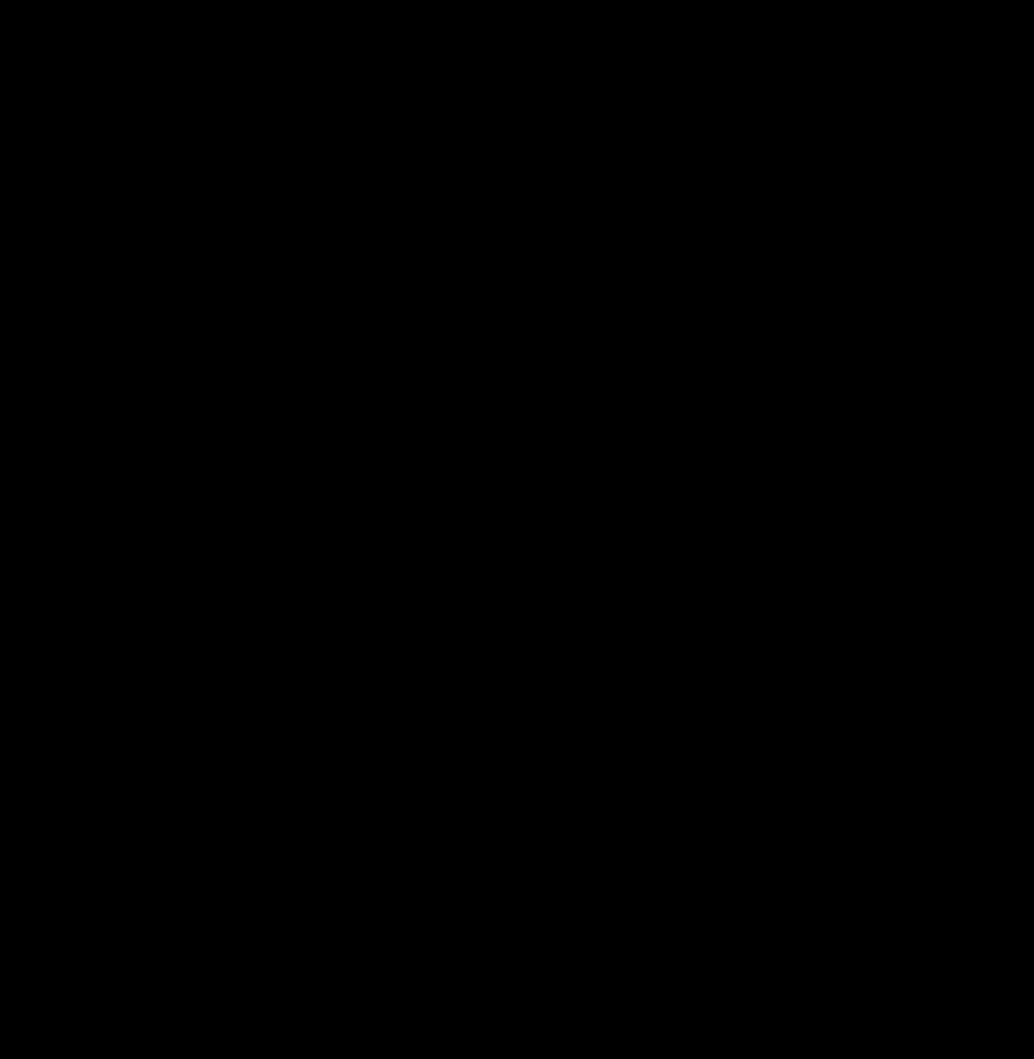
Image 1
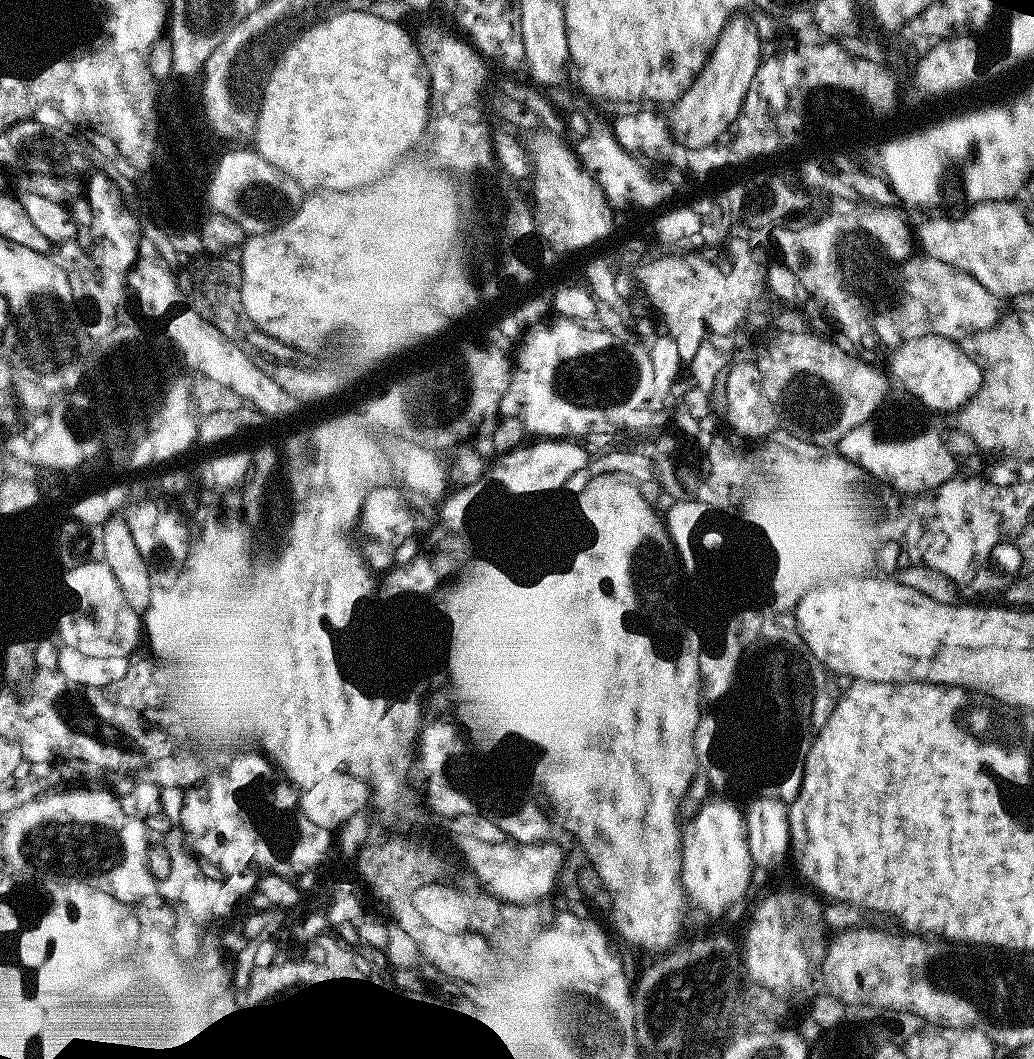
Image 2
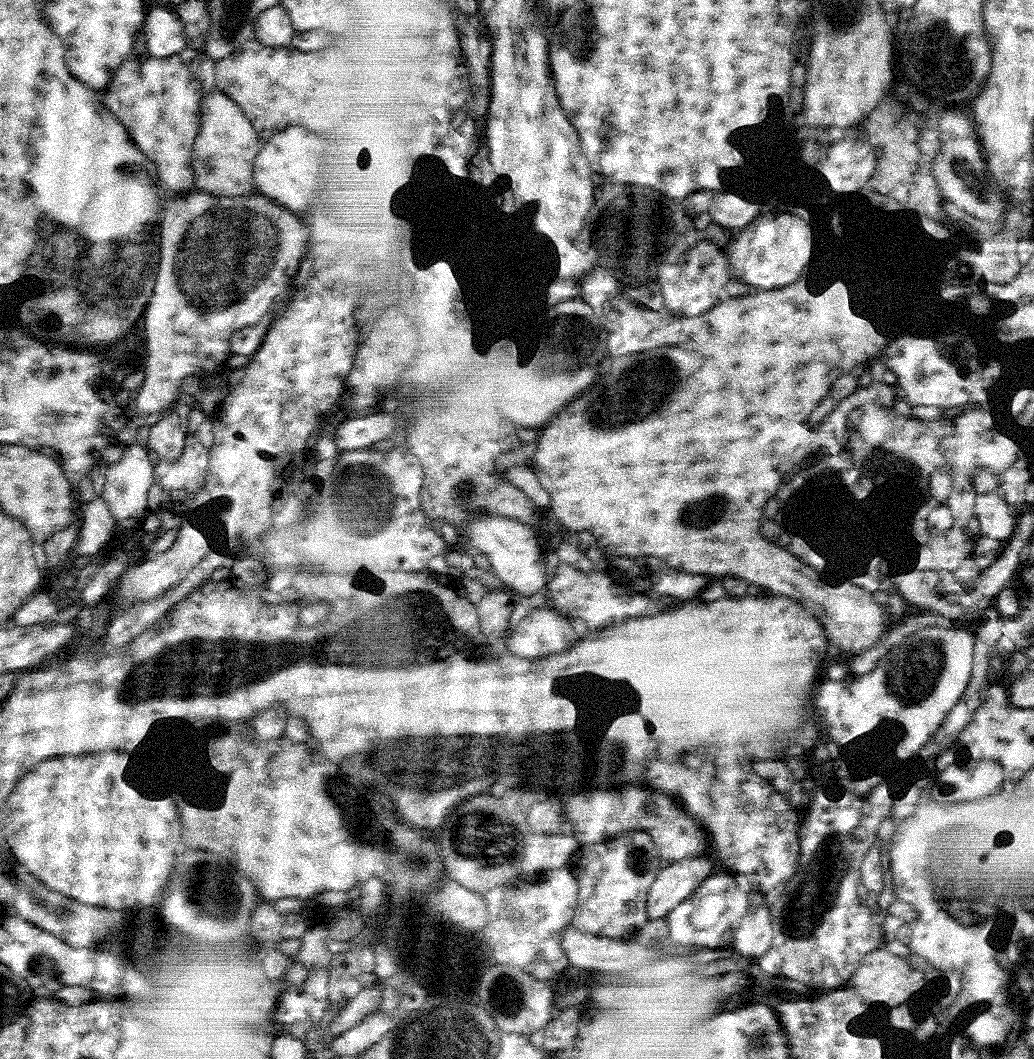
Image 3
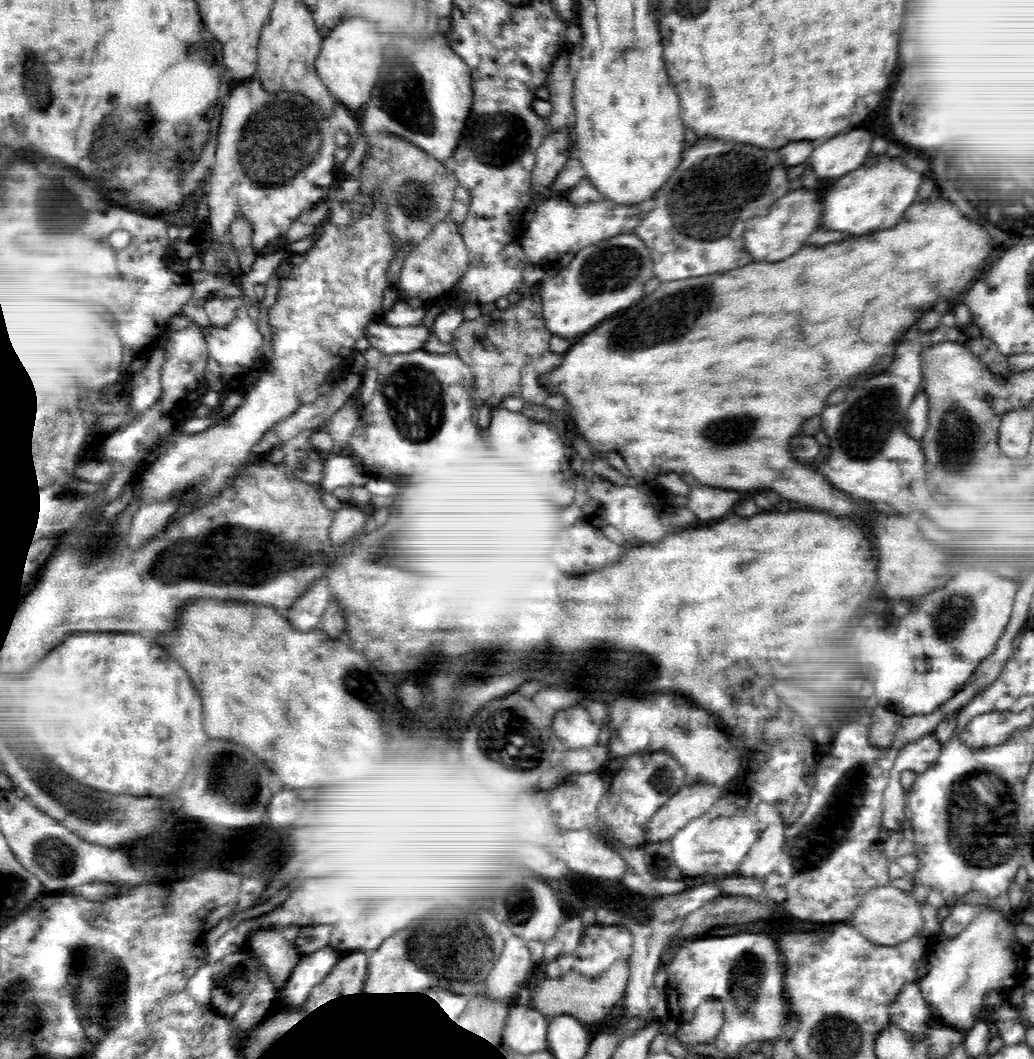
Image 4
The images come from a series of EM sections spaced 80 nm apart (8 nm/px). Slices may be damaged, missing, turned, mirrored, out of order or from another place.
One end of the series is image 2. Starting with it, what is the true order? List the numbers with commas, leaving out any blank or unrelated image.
2, 4, 3

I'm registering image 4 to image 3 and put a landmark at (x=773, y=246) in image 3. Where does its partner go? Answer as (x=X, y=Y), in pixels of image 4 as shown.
(x=869, y=190)

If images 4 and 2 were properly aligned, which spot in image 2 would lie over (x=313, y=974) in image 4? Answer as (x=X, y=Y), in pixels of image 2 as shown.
(x=36, y=210)

